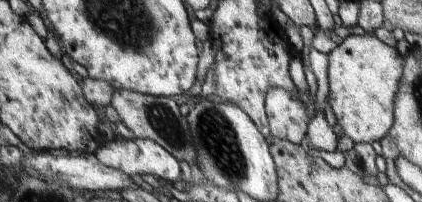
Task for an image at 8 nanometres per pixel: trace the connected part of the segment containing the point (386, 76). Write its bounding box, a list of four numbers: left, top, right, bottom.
[327,34,404,143]

